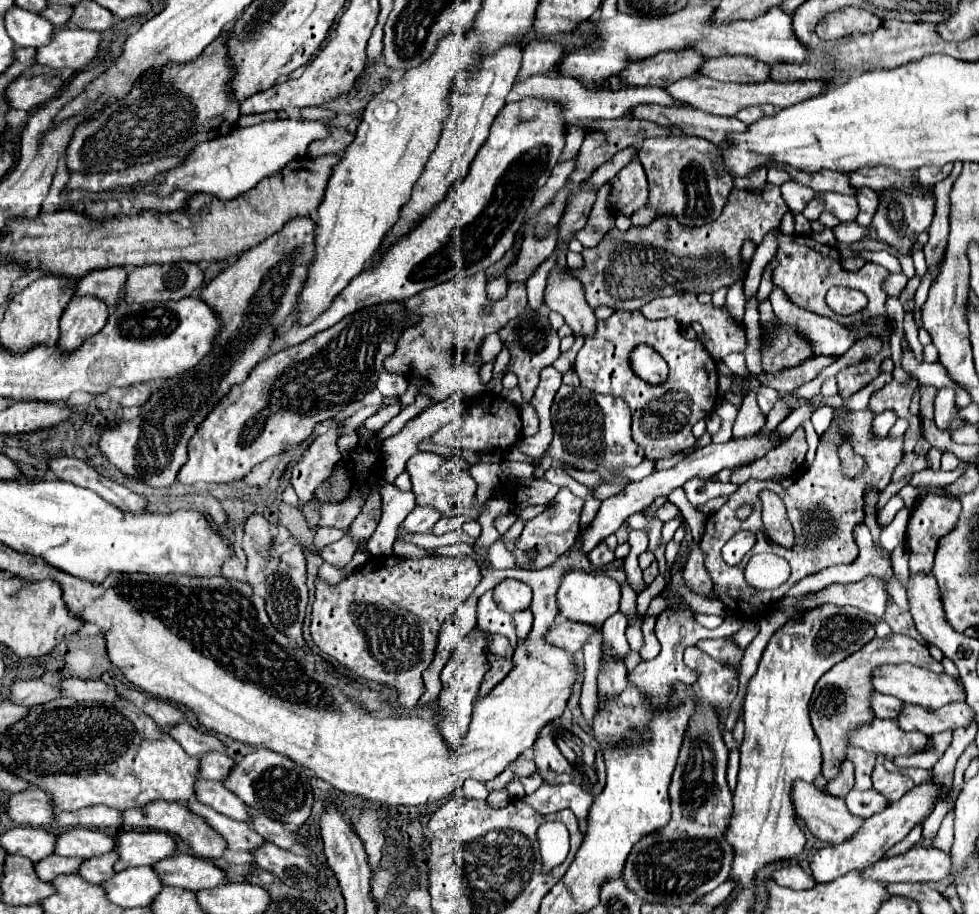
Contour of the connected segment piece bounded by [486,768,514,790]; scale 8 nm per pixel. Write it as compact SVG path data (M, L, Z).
M508 768L508 770L504 770L498 778L490 780L486 786L488 786L488 790L504 790L510 780L514 780L514 772Z

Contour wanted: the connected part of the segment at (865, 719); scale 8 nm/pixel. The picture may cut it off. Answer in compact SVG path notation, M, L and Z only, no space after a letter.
M890 634L888 638L874 638L868 642L862 650L850 654L844 658L840 664L832 666L816 684L810 700L810 718L812 726L816 730L816 736L822 746L822 776L826 780L836 778L840 772L840 764L844 760L844 750L846 750L846 734L860 726L868 724L874 720L872 708L870 708L870 694L872 694L872 670L878 668L880 664L900 664L900 662L910 662L910 664L920 664L926 666L928 670L934 672L944 672L942 664L936 662L928 648L904 634Z

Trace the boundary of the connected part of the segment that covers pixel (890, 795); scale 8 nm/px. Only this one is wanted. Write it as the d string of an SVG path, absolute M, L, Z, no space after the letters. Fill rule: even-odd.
M878 756L876 768L872 773L873 788L882 792L888 798L888 802L896 802L914 788L914 782L912 782L912 778L908 778L904 774L889 772L882 766L882 762L884 762L884 756Z

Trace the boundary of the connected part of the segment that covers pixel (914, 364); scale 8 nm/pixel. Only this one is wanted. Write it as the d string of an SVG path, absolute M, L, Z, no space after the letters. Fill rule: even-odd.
M910 346L902 350L901 366L912 378L918 378L920 384L928 384L928 386L936 386L936 388L940 388L940 386L958 388L958 384L948 378L946 370L940 363L918 362Z

